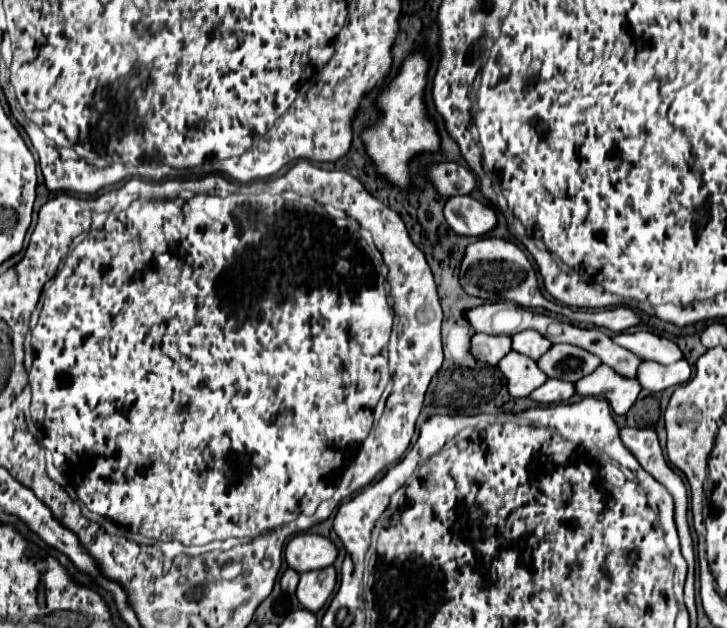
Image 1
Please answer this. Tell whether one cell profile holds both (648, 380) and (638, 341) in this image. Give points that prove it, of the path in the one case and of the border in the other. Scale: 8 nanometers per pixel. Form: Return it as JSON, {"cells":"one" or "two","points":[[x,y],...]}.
{"cells":"two","points":[[640,361],[657,362],[657,364],[660,365],[671,365],[683,359]]}

